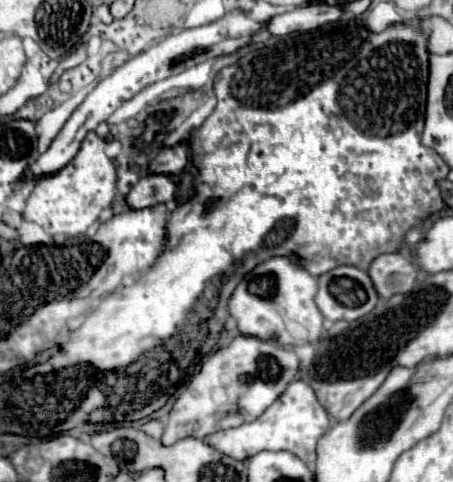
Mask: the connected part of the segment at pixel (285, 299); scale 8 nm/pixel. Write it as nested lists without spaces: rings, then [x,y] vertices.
[[[272,257],[260,263],[238,283],[228,301],[228,309],[242,335],[254,335],[258,339],[272,339],[280,345],[298,347],[316,343],[322,335],[324,317],[314,303],[316,291],[316,277],[292,263],[288,257]]]

